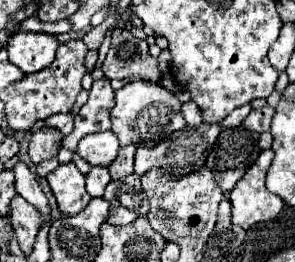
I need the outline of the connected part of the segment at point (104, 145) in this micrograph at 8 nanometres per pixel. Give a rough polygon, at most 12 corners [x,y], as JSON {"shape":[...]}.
{"shape":[[112,131],[80,139],[76,153],[90,165],[108,165],[118,153]]}

